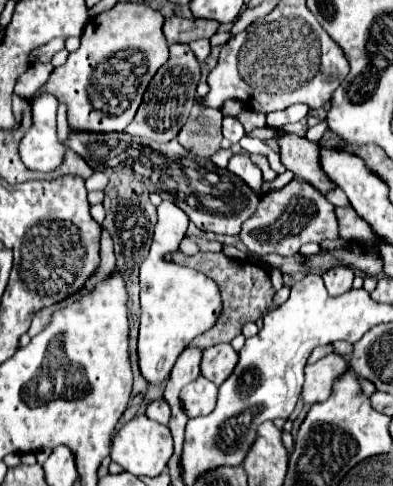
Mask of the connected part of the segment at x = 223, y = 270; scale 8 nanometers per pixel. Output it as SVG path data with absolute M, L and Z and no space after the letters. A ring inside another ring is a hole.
M179 251L179 253L173 253L169 259L181 263L181 265L193 267L193 269L205 273L205 275L209 275L219 285L219 289L221 289L221 297L223 297L221 317L217 319L217 323L215 323L213 329L205 331L203 335L195 337L191 341L191 345L195 345L195 347L207 349L207 347L213 347L217 343L231 343L233 337L237 337L241 333L241 329L243 329L245 323L257 321L273 305L275 291L271 287L269 273L263 271L261 267L257 267L257 265L251 265L247 261L233 261L233 259L225 257L223 253L197 253L197 255L189 257L189 255L183 255Z

